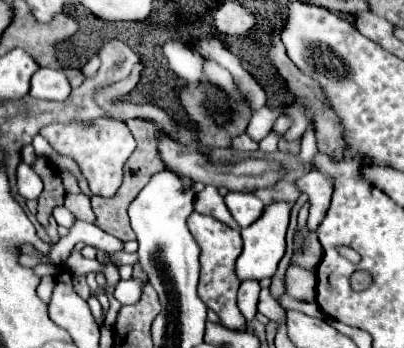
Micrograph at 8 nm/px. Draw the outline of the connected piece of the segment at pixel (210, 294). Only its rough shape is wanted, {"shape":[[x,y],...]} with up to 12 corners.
{"shape":[[193,212],[201,248],[199,298],[221,324],[245,332],[237,308],[239,230]]}

